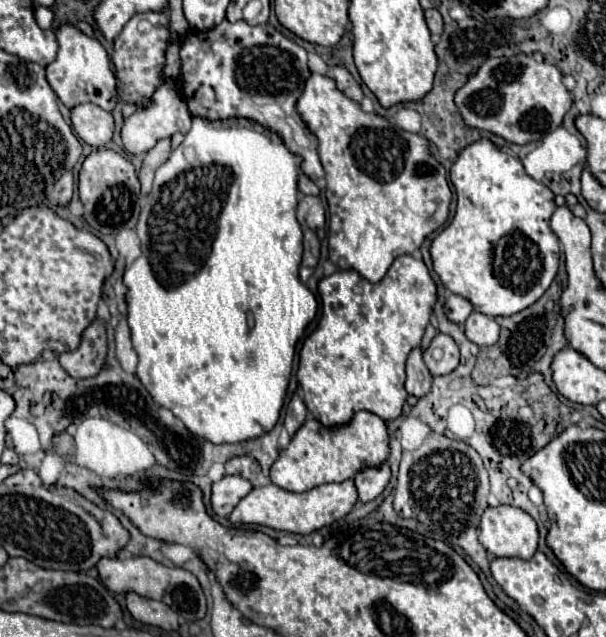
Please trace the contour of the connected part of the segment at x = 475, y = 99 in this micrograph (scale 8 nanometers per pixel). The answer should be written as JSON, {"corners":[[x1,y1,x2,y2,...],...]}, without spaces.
{"corners":[[526,54,510,58,486,58,484,64,456,90,454,102,466,126,492,132,512,144,538,142,544,134,562,124,564,114,572,106,572,94,562,84,556,66,536,62]]}

